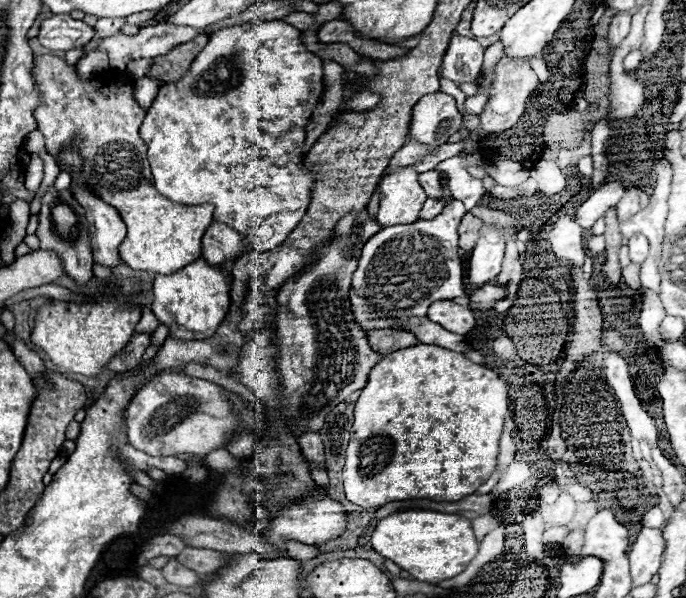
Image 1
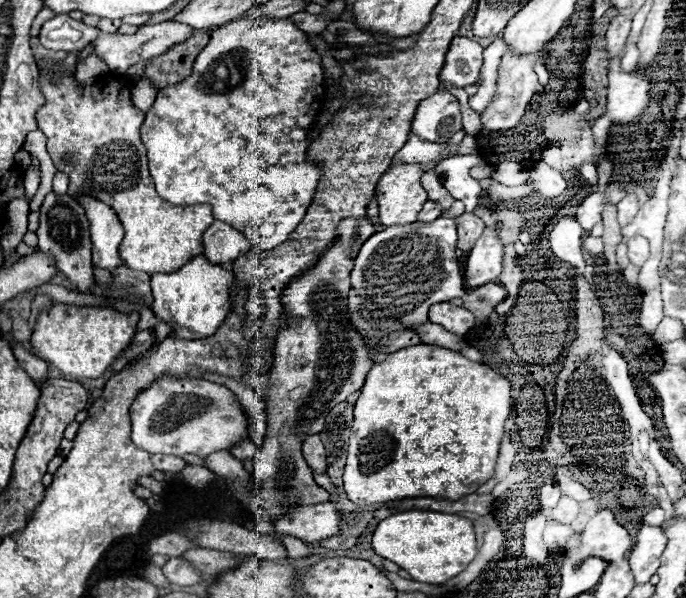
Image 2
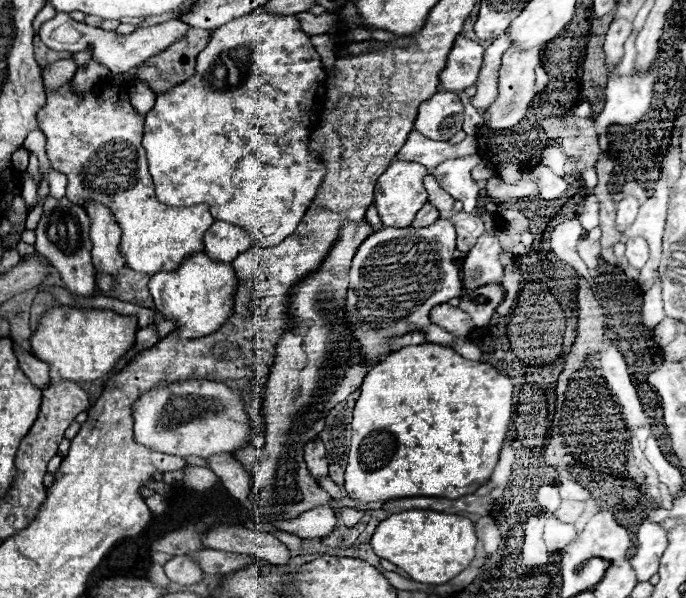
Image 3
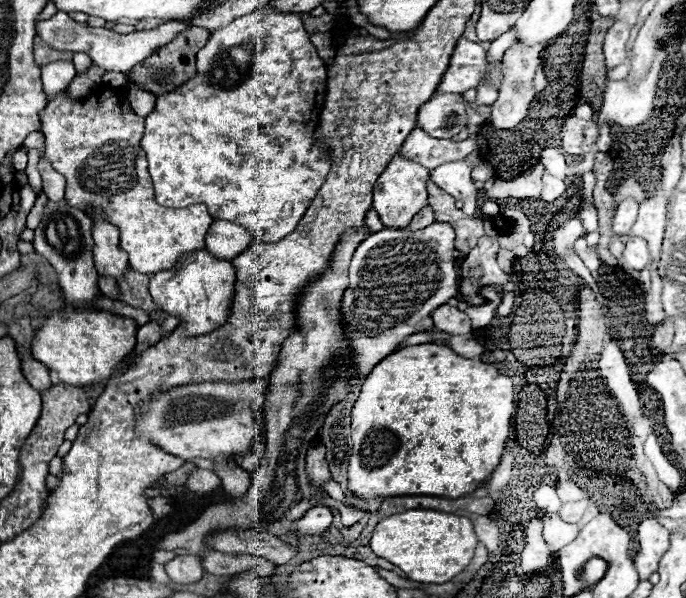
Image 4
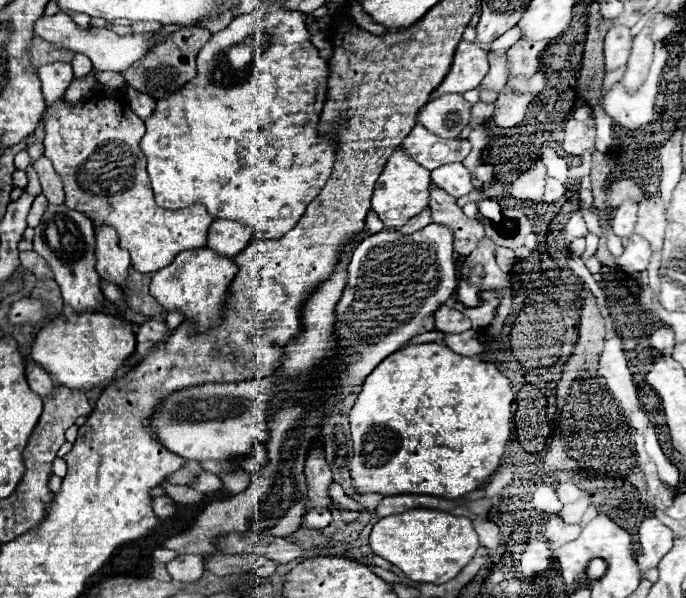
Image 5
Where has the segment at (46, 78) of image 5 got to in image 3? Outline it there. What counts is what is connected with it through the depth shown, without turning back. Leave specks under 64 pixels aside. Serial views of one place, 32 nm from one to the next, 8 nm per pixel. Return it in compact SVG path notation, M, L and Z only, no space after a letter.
M73 57L66 58L66 60L58 60L58 62L54 62L54 64L50 64L50 66L44 68L44 72L42 72L44 84L48 88L58 88L64 82L72 80L72 76L74 76L76 70L77 65Z

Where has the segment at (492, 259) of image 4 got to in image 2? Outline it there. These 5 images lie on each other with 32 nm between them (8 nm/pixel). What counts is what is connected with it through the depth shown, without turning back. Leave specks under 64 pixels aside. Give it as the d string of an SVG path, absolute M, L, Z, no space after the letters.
M484 228L466 262L466 284L470 288L476 288L480 284L498 282L498 276L502 272L502 256L504 244L498 238L496 230Z

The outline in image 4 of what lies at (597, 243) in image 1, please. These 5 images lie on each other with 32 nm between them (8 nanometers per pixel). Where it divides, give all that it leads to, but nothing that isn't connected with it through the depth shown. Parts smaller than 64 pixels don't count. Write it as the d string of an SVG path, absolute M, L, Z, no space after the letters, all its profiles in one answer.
M579 238L574 243L574 250L590 271L599 270L601 262L597 256L597 247L591 248L585 238Z

